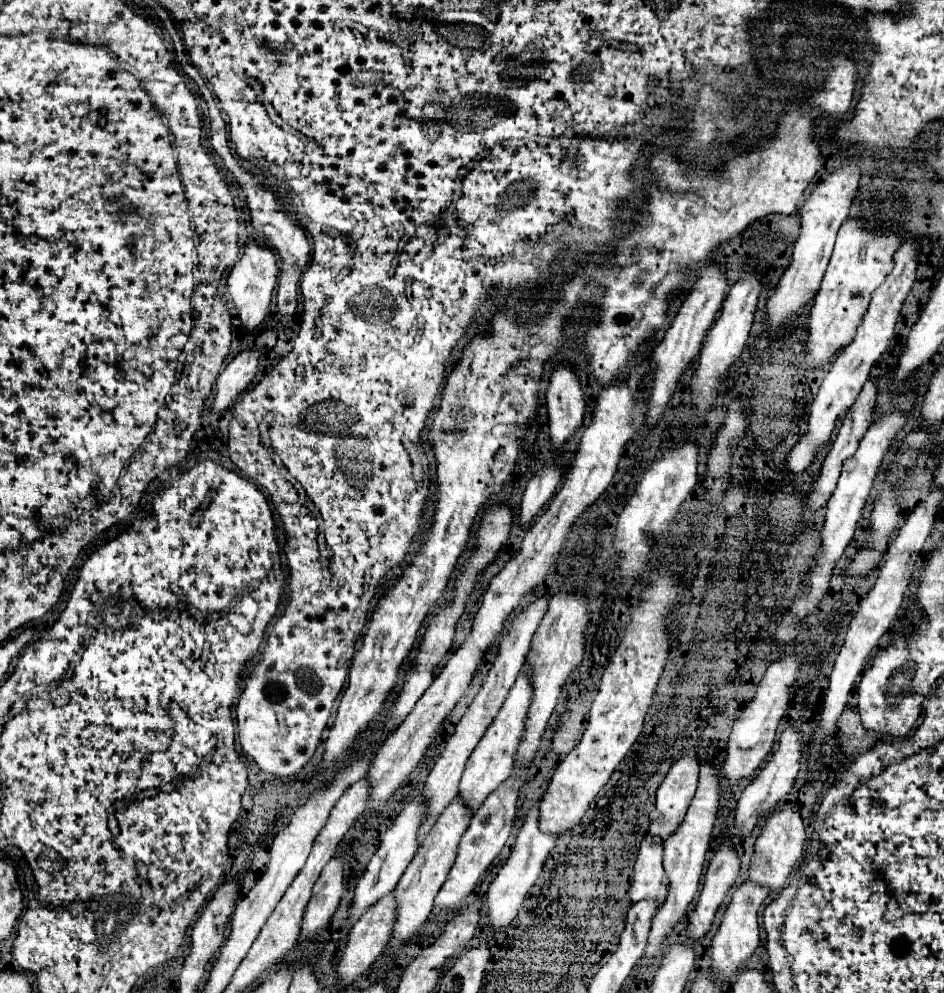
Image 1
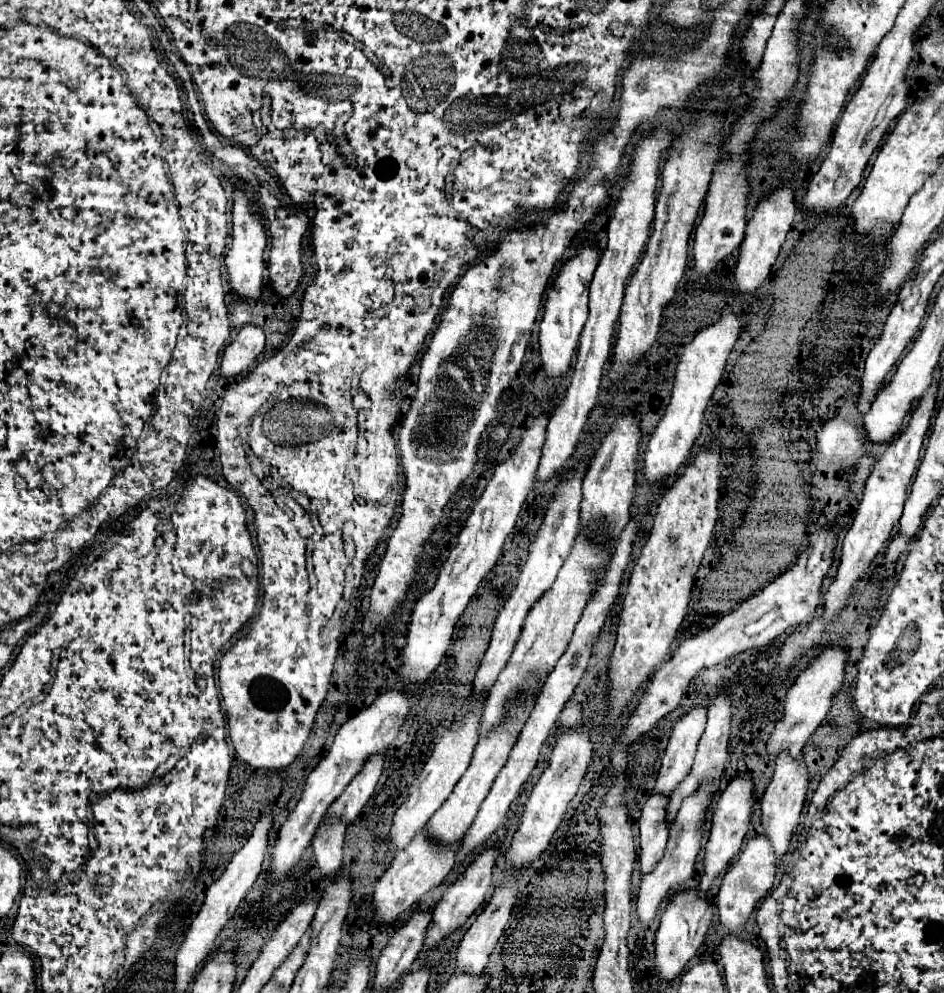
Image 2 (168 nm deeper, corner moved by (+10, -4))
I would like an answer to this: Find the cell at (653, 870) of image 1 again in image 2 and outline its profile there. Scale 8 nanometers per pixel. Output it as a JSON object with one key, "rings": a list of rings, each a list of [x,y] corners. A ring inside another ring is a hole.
{"rings":[[[653,794],[645,802],[639,818],[639,840],[641,840],[641,872],[649,874],[661,860],[669,836],[667,824],[667,804],[669,798],[663,794]]]}

